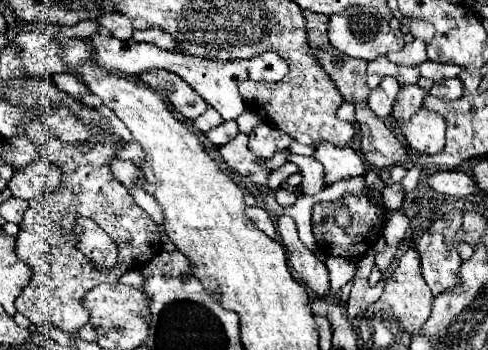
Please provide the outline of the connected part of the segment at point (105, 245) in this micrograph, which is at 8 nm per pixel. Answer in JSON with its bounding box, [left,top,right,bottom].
[75,218,117,270]

